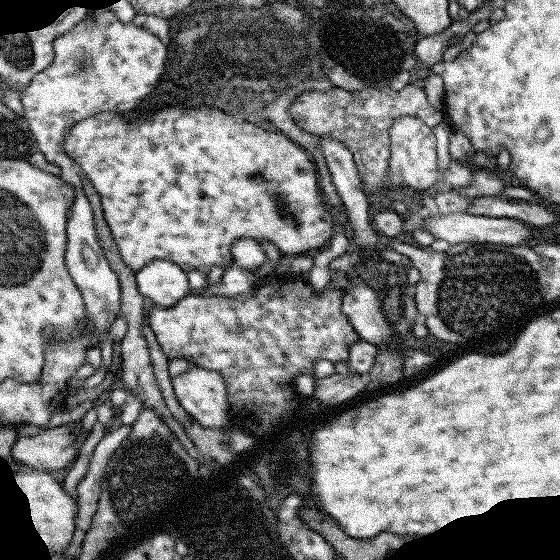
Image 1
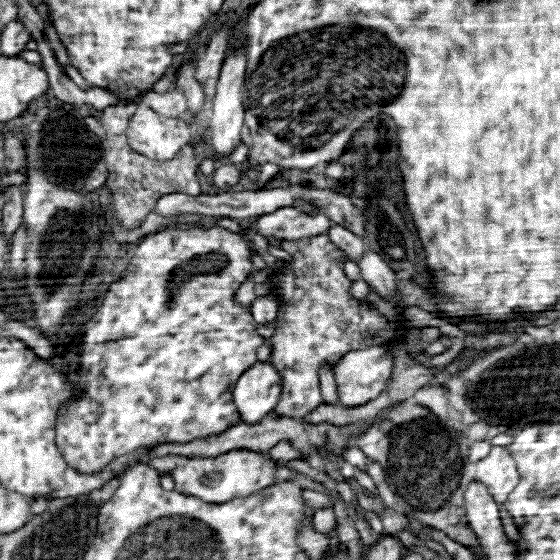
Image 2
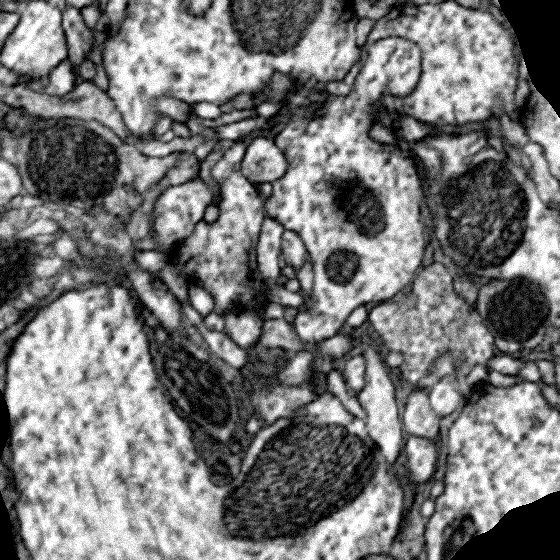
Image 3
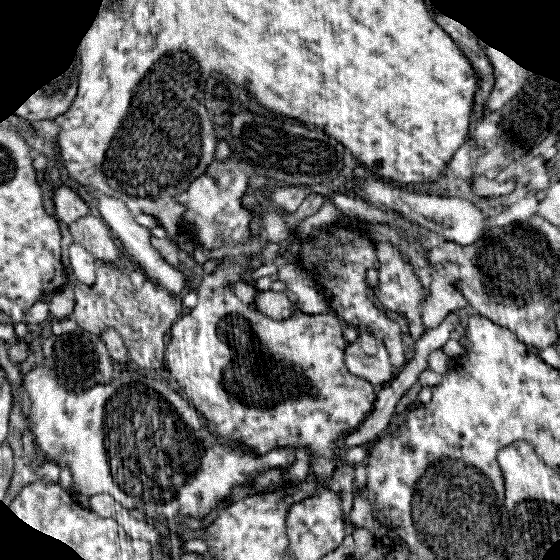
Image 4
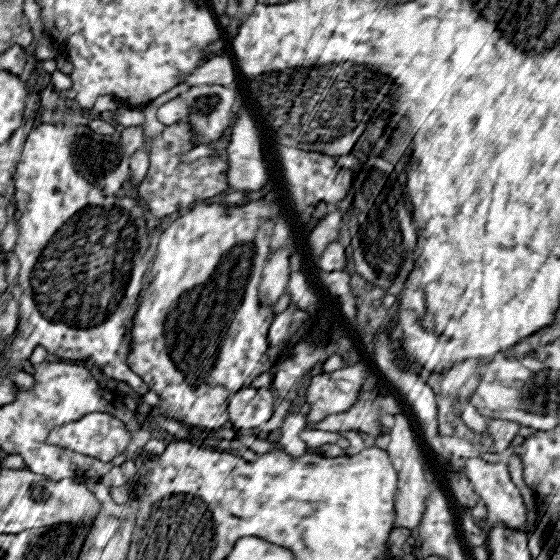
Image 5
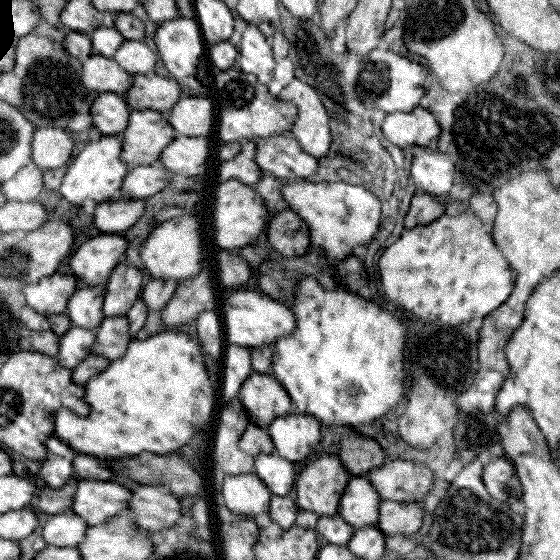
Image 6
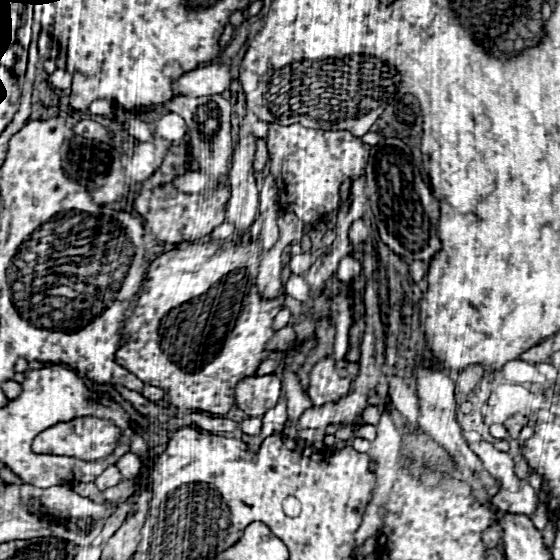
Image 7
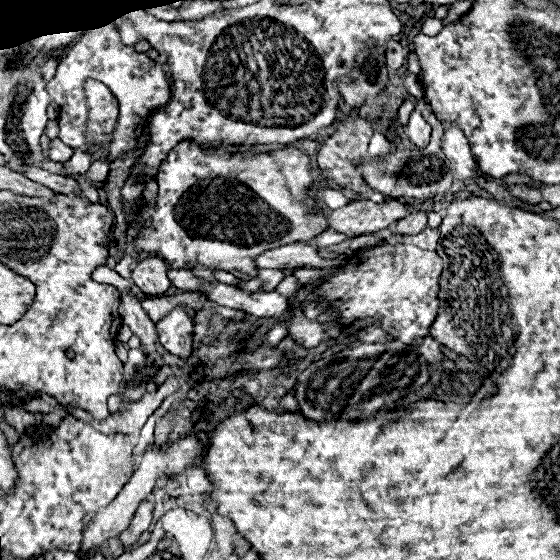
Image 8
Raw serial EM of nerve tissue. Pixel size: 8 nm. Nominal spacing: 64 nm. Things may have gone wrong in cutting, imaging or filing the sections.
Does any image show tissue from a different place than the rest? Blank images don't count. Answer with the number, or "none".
6

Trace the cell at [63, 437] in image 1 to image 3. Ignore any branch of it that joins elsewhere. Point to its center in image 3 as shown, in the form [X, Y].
[79, 37]

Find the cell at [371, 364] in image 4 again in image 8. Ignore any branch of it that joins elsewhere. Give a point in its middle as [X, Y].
[151, 276]

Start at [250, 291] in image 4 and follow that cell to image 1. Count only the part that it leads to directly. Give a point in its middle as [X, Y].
[247, 255]

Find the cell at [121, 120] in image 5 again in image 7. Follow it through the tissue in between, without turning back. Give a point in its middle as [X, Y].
[136, 128]

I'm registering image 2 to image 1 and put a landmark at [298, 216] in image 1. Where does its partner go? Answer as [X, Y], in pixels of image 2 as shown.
[213, 253]

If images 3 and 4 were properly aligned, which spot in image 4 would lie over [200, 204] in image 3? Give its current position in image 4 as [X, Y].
[388, 286]

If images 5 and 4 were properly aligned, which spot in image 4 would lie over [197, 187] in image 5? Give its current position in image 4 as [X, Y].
[161, 318]

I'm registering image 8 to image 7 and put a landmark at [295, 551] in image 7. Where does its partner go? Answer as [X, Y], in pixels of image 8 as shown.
[16, 328]

